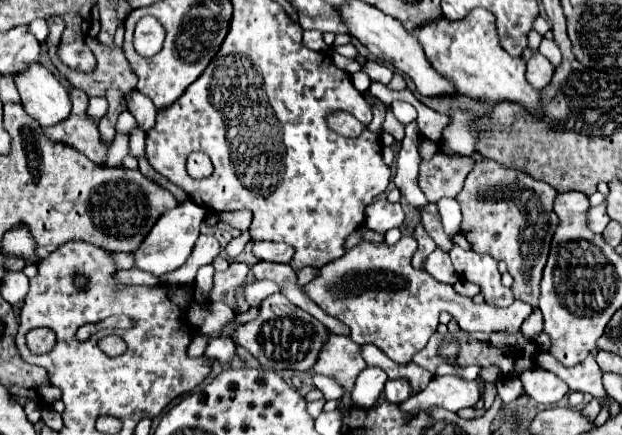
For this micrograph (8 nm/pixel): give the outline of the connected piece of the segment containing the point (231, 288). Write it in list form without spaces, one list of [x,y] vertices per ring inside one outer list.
[[[231,262],[225,272],[215,272],[207,302],[223,302],[235,310],[237,294],[247,284],[247,274],[249,274],[249,266],[241,262]]]

